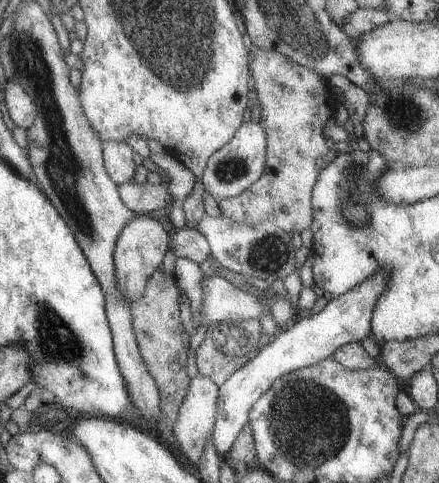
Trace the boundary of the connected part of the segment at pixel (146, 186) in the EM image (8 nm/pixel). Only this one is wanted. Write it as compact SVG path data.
M125 182L119 185L119 193L125 207L136 214L148 214L162 207L167 207L175 202L174 197L169 193L167 184L161 182L153 185L149 182Z

